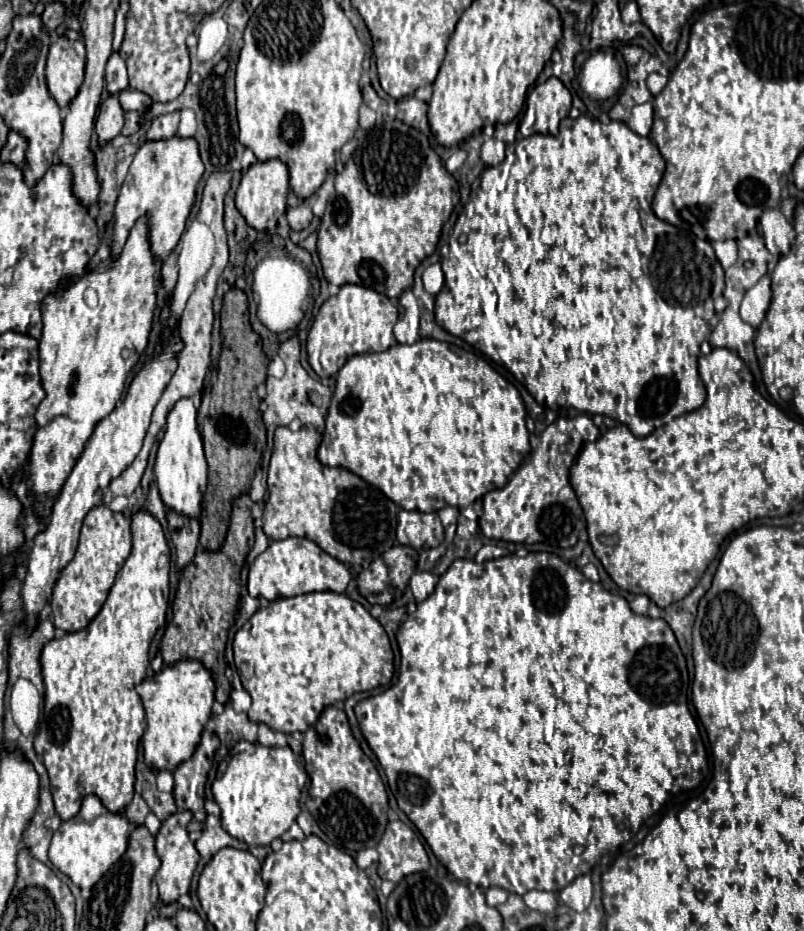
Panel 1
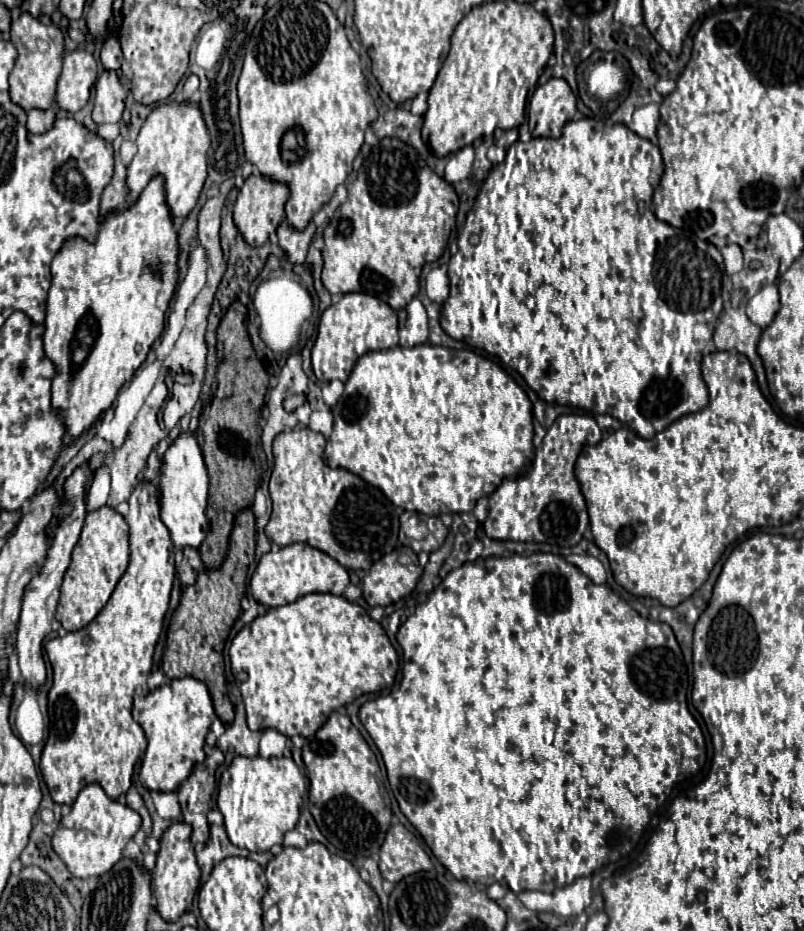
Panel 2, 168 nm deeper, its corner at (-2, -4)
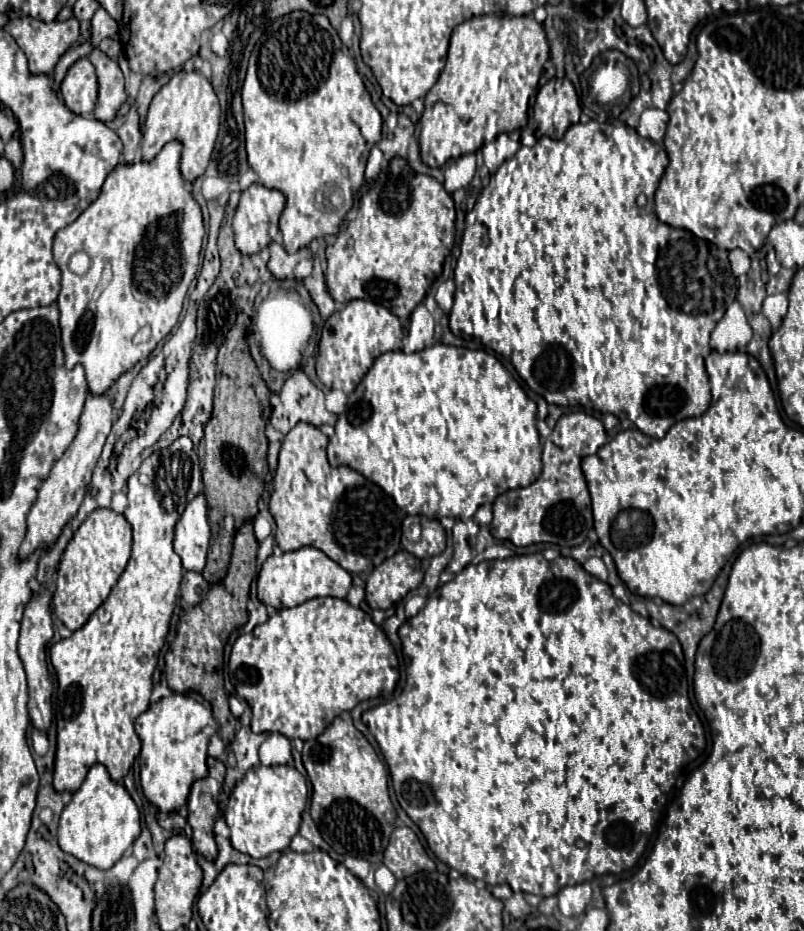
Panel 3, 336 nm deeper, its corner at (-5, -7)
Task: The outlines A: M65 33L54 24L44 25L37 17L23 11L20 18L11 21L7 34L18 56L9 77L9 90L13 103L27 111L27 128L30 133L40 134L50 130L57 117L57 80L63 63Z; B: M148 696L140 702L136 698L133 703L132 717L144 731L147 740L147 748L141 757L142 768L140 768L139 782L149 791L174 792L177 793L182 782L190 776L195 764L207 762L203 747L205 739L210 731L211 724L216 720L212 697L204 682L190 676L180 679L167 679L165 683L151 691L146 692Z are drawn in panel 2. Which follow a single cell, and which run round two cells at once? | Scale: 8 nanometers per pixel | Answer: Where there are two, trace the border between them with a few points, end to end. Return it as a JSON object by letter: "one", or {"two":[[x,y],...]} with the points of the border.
{"A":{"two":[[54,98],[45,108],[33,107],[27,111]]},"B":"one"}

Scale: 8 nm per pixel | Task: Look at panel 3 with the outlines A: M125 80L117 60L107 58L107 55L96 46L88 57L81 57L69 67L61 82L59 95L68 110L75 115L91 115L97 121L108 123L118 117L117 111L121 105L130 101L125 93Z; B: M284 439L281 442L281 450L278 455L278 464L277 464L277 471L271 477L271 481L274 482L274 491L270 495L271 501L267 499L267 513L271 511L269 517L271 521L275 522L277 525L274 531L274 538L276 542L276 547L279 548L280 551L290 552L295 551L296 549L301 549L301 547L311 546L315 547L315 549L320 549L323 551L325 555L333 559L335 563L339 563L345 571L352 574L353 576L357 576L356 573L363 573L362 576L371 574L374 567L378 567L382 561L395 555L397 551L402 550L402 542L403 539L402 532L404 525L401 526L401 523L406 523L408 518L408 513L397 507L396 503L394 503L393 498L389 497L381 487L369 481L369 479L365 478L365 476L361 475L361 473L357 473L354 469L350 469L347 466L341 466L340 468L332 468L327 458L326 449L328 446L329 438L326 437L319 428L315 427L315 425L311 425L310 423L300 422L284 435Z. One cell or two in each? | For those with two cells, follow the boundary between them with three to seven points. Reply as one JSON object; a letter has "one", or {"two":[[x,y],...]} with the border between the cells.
{"A":{"two":[[88,57],[88,60],[95,69],[97,78],[97,96],[91,114]]},"B":"one"}

